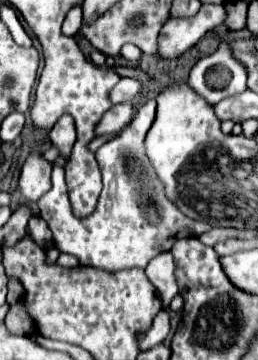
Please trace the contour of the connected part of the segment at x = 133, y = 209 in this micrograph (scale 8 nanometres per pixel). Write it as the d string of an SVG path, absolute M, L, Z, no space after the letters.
M148 99L136 109L128 127L124 127L120 135L106 141L96 151L96 159L100 159L104 189L92 215L84 219L74 216L68 196L65 169L60 165L56 165L52 171L52 189L36 203L42 219L48 223L54 235L54 243L58 245L58 249L62 253L76 255L82 265L106 271L118 271L124 267L144 269L150 259L172 249L172 239L178 239L182 235L200 237L210 229L208 223L188 219L166 197L162 181L158 181L156 173L150 169L152 165L144 149L144 137L154 121L154 113L156 101Z

